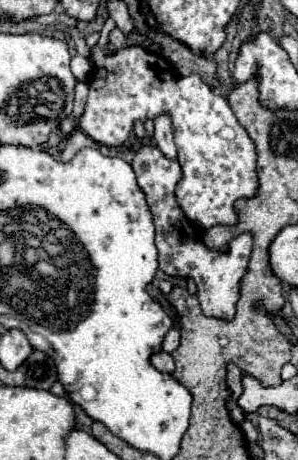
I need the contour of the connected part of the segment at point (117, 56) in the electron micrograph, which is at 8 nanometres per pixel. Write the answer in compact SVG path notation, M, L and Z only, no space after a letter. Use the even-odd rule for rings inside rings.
M119 29L111 33L109 49L103 51L95 47L91 57L95 61L95 73L89 85L89 99L85 105L85 113L77 123L71 117L63 119L61 131L69 133L77 125L93 141L101 145L117 147L125 143L135 121L155 119L161 113L171 113L177 155L183 169L183 179L179 181L175 191L181 209L185 211L189 221L193 221L197 227L205 231L215 225L235 225L239 221L239 215L235 215L235 201L247 199L247 195L255 195L255 191L259 191L259 181L255 179L255 143L251 143L251 137L247 135L247 131L243 131L241 123L235 119L235 113L231 111L227 99L221 95L215 95L209 89L209 85L201 81L199 75L173 77L173 69L169 67L169 61L165 57L147 53L141 47L125 45L125 37Z

